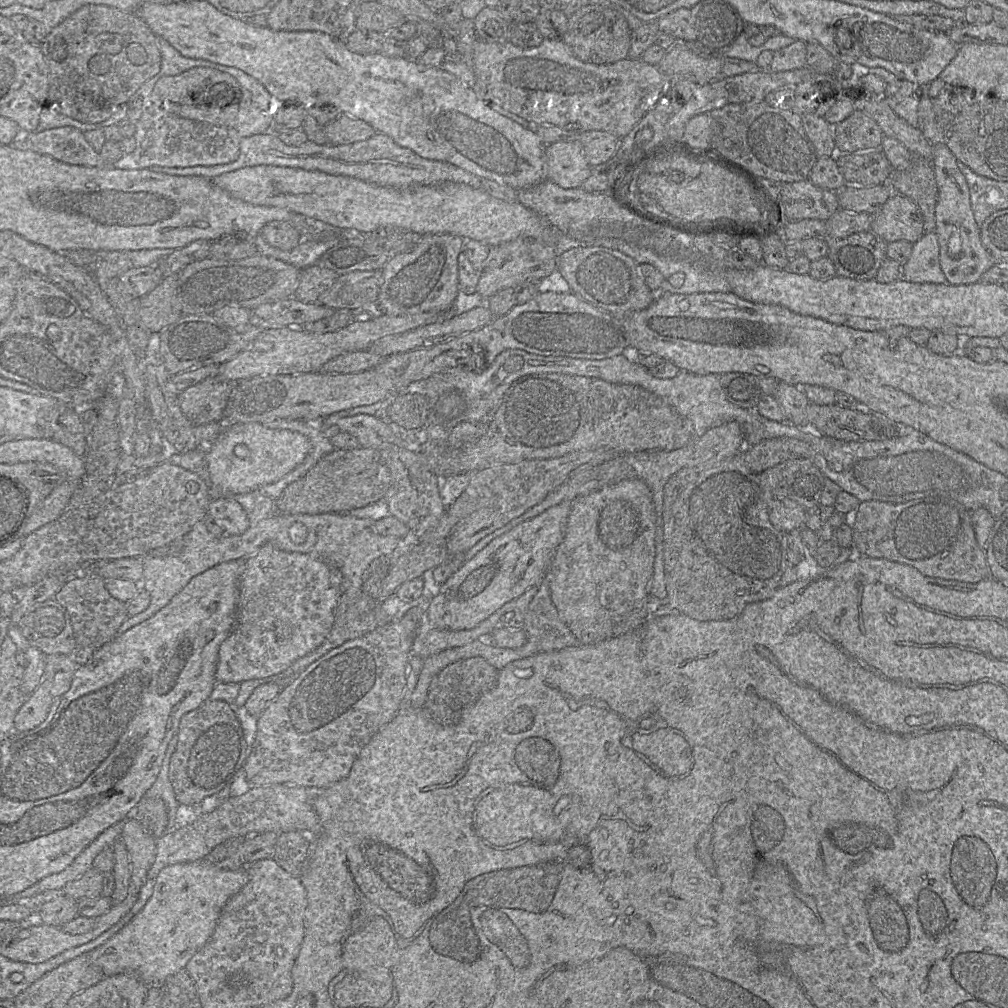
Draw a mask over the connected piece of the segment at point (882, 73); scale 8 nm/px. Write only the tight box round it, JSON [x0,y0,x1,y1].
[851,63,921,127]

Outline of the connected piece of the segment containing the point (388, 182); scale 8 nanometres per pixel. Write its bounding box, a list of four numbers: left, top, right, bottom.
[147,132,482,188]

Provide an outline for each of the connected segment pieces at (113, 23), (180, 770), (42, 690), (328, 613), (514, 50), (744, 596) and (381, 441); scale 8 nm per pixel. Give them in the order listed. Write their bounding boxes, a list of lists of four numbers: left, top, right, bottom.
[[40,5,161,123],[169,699,247,804],[14,655,78,732],[217,543,342,683],[472,38,669,137],[663,437,816,621],[319,413,445,536]]

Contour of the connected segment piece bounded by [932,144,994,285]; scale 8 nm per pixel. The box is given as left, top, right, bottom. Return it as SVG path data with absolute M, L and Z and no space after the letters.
M934 144L932 150L932 165L937 184L935 233L939 243L940 266L947 283L951 285L976 283L994 263L982 244L980 228L971 209L969 188L957 166L957 158L944 144Z

